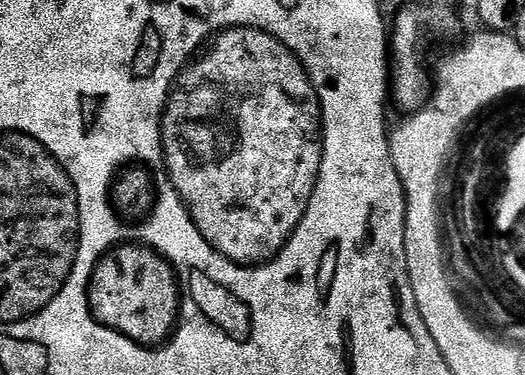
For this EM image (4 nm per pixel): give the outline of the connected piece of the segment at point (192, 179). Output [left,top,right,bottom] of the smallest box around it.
[160,28,324,272]

